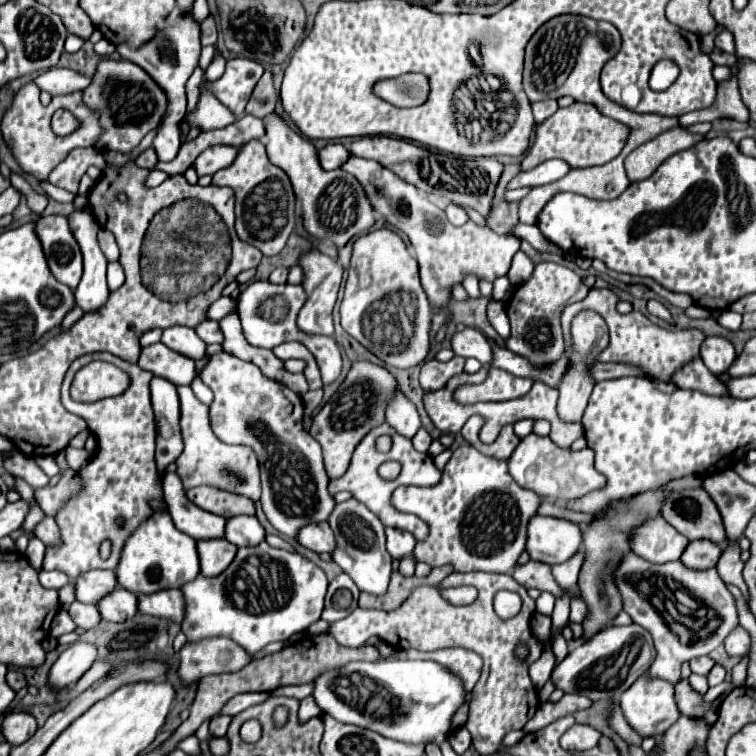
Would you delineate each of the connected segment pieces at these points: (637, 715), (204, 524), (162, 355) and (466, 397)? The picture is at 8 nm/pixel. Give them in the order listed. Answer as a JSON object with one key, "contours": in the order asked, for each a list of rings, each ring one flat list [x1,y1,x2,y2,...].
{"contours":[[[639,678,639,682,635,682,619,700,621,704,621,712,627,718,629,726,641,736,641,738,649,738,655,736,659,738,663,732,667,732,681,716,677,702,675,702,675,692,673,692,673,684,667,680,651,680,651,678]],[[167,470,163,474,163,494,169,506,169,514,181,532,189,534,195,540,225,538,227,520,223,516,205,512,193,502,189,502,175,470]],[[161,342,151,344,151,346,141,350,139,366,143,370,153,372,155,376,161,376,161,378,173,382,175,386,191,384,197,376,195,360,191,360,187,356,181,356,175,350,169,350]],[[489,368,489,376,481,384,463,384,455,390,455,400,459,404,477,404,477,402,495,402,495,400,513,400,521,398,531,390,533,382,527,378,515,378,497,368]]]}

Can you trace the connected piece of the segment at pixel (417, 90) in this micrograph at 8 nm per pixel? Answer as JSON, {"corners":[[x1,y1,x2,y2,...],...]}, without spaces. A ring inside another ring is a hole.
{"corners":[[405,74,403,78,381,82,375,94,395,106,419,106,427,98,427,78,421,74]]}

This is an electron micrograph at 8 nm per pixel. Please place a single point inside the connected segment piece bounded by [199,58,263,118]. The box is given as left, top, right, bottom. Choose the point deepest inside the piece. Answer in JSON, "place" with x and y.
{"place":[233,89]}

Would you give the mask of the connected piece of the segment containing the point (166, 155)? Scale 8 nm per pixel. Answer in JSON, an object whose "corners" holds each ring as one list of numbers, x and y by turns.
{"corners":[[175,8,157,28,155,36,151,40,147,40,141,46,131,46,129,42,121,42,117,46,117,52,121,58,135,62,137,66,141,66,143,70,147,70,147,74,151,74,151,78,155,78,155,82,159,82,159,86,171,96,171,106,167,108,167,114,163,118,163,122,159,124,159,134,153,140,153,148,159,156,161,162,171,162,175,158,175,154,179,152,181,146,181,132,177,128,177,124,181,122,181,118,187,112,187,98,185,98,185,84,193,72,193,68,199,62,201,56,201,24,193,18,191,12,181,12,179,8]]}

